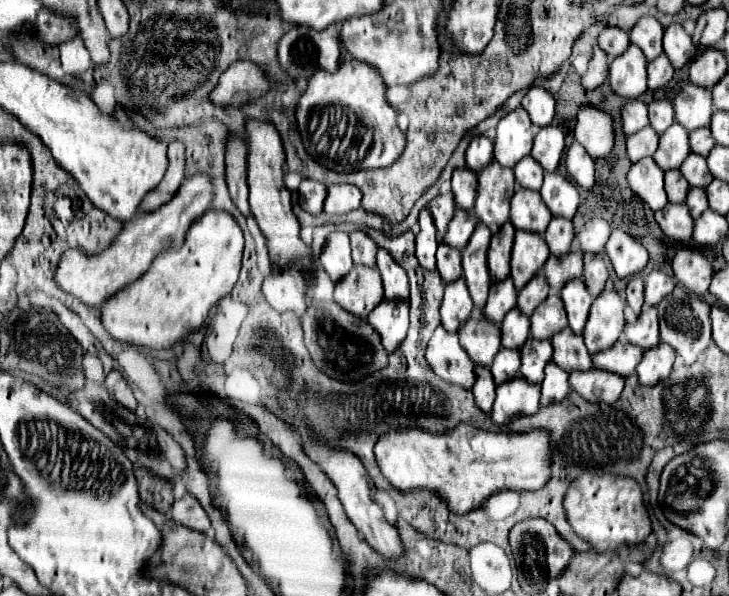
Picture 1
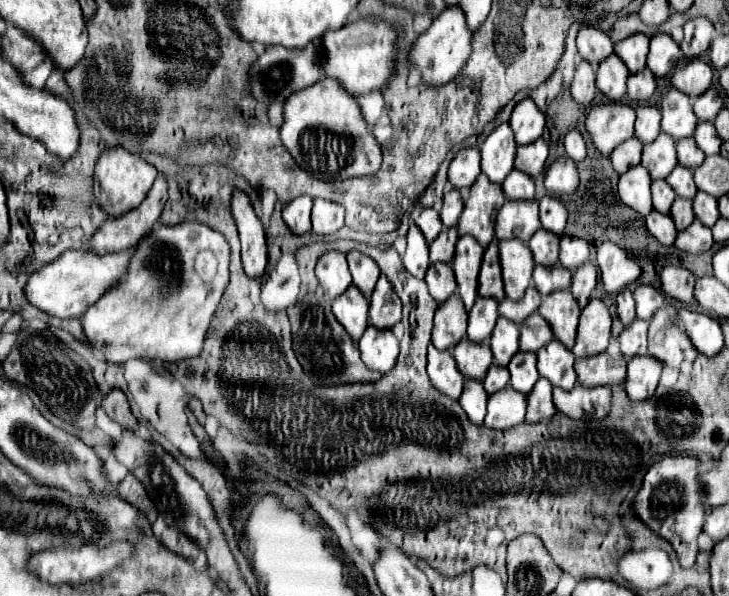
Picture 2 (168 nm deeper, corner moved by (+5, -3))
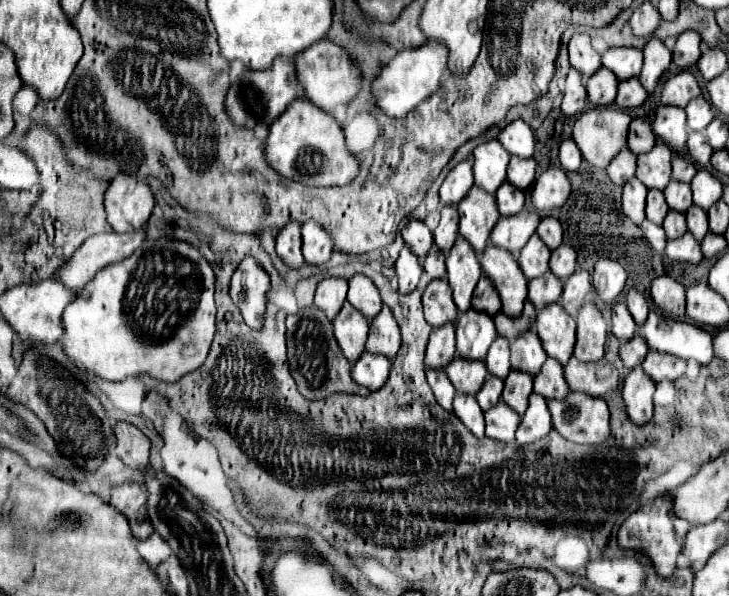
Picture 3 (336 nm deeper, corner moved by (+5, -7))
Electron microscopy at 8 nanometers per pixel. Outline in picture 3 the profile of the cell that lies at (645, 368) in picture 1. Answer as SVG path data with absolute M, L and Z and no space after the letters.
M641 367L625 377L621 397L627 415L635 425L647 425L653 419L653 393L655 385L645 377L645 373L641 373Z

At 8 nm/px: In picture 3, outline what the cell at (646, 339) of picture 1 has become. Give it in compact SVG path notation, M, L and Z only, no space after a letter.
M635 335L631 341L621 343L621 347L619 347L619 357L621 357L621 361L623 361L623 365L625 365L627 369L633 369L633 367L641 365L641 361L645 359L645 353L647 353L647 351L649 351L649 349L647 349L645 341L641 341L641 339Z

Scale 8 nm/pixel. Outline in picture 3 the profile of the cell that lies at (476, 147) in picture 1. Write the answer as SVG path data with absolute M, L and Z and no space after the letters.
M461 161L445 177L445 181L439 189L439 199L443 205L457 205L469 193L471 187L473 187L471 161Z

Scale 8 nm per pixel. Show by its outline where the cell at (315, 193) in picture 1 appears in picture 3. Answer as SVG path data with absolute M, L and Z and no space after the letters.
M289 223L287 229L279 231L275 251L277 251L277 255L281 257L281 261L287 267L299 269L303 265L303 257L301 257L301 225L299 223Z

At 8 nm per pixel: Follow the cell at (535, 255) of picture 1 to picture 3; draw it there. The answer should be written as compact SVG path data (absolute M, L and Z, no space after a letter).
M489 243L479 263L483 275L493 283L501 297L501 311L509 317L519 317L527 299L527 281L525 275L521 275L521 267L515 257L509 251Z

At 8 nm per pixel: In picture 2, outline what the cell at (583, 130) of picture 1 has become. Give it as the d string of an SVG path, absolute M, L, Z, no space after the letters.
M571 129L565 137L565 155L569 159L573 159L575 163L583 161L587 157L587 145L585 145L585 137L577 131L577 129Z

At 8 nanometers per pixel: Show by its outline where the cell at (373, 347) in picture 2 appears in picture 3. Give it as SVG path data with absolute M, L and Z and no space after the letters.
M363 353L357 363L353 363L351 377L357 385L367 387L369 391L379 391L389 377L391 361L387 357L371 357L371 353Z

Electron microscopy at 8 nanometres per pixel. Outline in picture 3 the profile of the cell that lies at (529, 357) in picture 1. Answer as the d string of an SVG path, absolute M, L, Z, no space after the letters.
M511 371L505 379L505 389L501 397L515 413L523 415L527 409L527 399L531 391L533 391L533 377L529 377L529 373Z

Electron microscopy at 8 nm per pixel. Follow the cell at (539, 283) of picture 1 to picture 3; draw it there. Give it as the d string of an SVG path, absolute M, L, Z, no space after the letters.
M525 301L525 309L523 309L521 317L505 317L505 313L497 313L497 315L493 317L493 321L495 321L497 333L499 333L501 337L515 339L515 337L519 337L521 333L533 329L535 317L537 317L535 307L533 307L529 301Z

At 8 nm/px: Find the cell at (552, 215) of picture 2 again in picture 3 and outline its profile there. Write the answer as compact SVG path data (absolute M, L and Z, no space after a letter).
M547 217L539 223L537 227L537 235L541 237L541 241L549 247L549 249L557 249L561 245L561 239L563 239L563 229L561 229L561 223L553 217Z

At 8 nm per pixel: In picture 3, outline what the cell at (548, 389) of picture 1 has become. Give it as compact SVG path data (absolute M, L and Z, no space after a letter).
M533 393L529 397L529 407L521 419L519 429L517 429L517 445L535 443L535 441L543 439L545 435L549 435L551 429L553 427L551 427L547 401L541 395Z

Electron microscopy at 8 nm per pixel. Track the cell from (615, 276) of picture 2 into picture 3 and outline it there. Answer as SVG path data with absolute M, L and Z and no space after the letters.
M599 259L595 263L595 273L593 273L593 287L597 291L597 295L605 301L611 303L625 287L627 281L627 273L625 269L613 261L613 259Z

